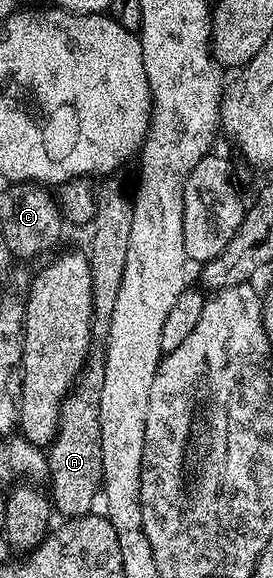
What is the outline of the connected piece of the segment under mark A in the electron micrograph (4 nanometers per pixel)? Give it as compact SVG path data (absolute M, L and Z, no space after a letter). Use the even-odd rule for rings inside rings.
M100 352L89 353L75 386L68 391L64 403L60 405L60 423L56 438L47 447L48 478L52 482L50 501L57 515L65 519L78 518L93 509L92 501L97 501L98 487L102 482L102 448L100 447L100 385L104 379L104 355Z

